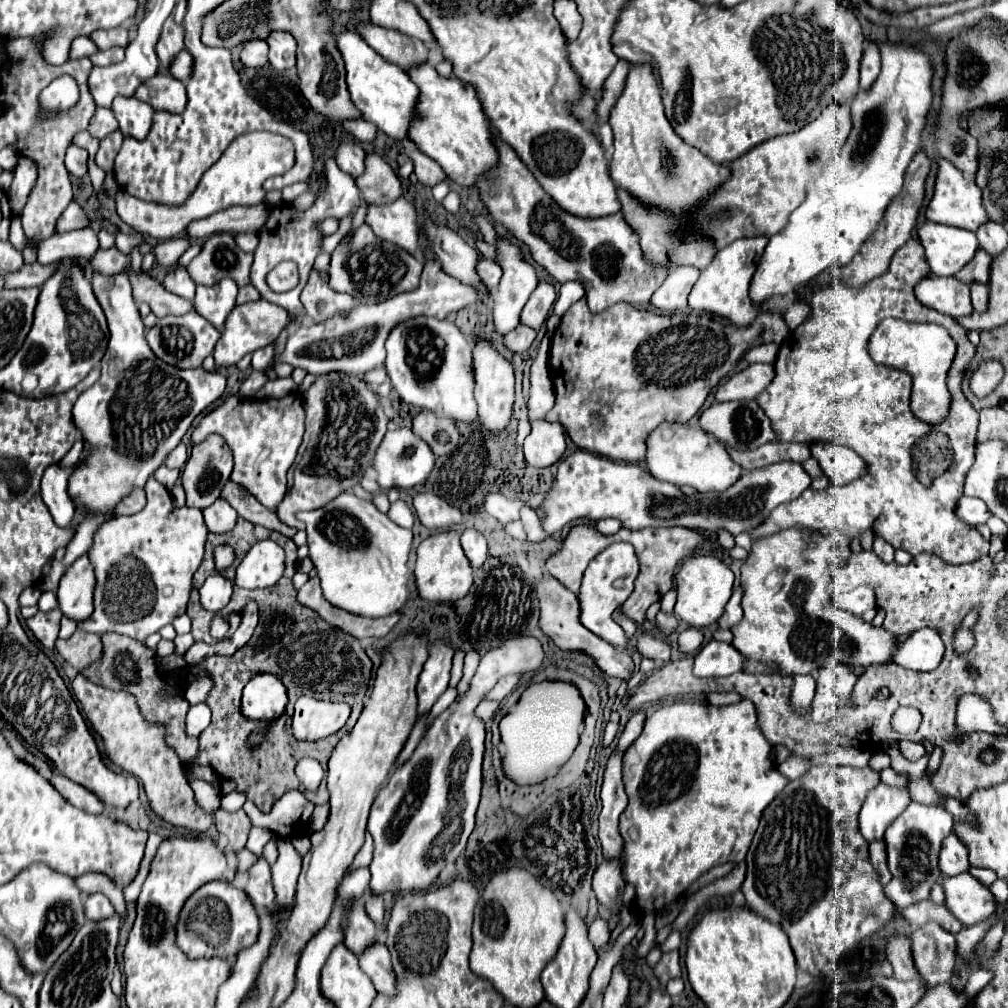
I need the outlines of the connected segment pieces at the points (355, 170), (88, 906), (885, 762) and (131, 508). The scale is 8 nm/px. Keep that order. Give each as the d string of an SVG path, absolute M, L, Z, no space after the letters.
M342 139L336 143L334 147L334 155L336 155L336 163L342 171L346 171L352 177L358 177L364 171L364 149L352 141L352 139Z
M92 893L88 895L86 903L84 903L84 913L90 921L100 921L100 919L108 919L114 915L114 909L110 905L110 901L106 899L106 895L102 893Z
M880 751L880 753L874 753L872 759L870 759L870 767L874 771L882 771L886 767L890 767L890 757L886 755L886 751Z
M136 487L134 491L130 491L130 495L126 495L116 507L114 507L114 515L132 515L132 513L138 513L140 509L144 509L146 505L146 495L144 495L144 489Z

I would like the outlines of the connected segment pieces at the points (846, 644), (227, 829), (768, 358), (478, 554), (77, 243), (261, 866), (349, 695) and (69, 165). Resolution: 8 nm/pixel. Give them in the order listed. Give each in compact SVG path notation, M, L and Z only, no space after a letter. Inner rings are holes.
M786 529L778 535L760 539L752 545L752 553L742 565L742 611L744 617L740 623L736 623L730 631L734 635L732 645L742 651L744 671L752 675L816 675L820 665L824 665L824 659L832 651L842 651L846 655L846 665L854 669L856 675L862 675L870 667L888 667L890 655L898 647L898 635L886 631L884 627L874 627L872 623L866 623L862 617L852 615L850 611L840 609L834 605L828 583L832 579L832 567L842 567L850 557L848 545L836 543L834 539L822 539L820 535L810 535L800 529Z
M218 809L216 811L216 817L214 817L214 823L216 823L218 831L228 837L226 851L244 849L246 839L248 839L248 833L252 829L252 823L250 823L250 817L242 809L240 811L234 811L234 813L228 813L224 809Z
M766 343L766 345L758 345L752 347L750 351L746 351L744 359L752 365L752 363L774 363L778 355L778 345L776 343Z
M466 529L462 533L462 549L474 569L480 569L484 565L488 557L488 547L486 547L486 537L480 531Z
M92 229L72 231L66 235L54 233L50 239L42 241L38 245L38 261L42 265L50 265L68 255L80 255L80 257L92 261L96 251L98 251L98 237Z
M258 857L258 861L248 869L248 873L250 873L250 881L244 891L252 899L258 913L262 913L266 907L270 907L274 903L270 863L264 857Z
M240 517L230 533L222 533L222 535L208 533L208 537L206 537L204 561L194 575L194 587L192 587L188 611L186 611L188 617L192 619L194 639L206 641L206 643L212 641L212 637L210 637L212 617L198 603L198 587L204 583L206 577L210 577L214 573L220 573L228 579L234 579L234 569L236 569L238 561L244 557L244 553L254 543L258 543L262 539L272 539L286 551L286 571L284 571L282 579L268 589L254 589L254 591L236 589L230 603L222 611L222 617L226 617L230 621L230 629L236 629L238 621L240 621L242 605L246 605L246 601L254 599L260 607L260 621L258 621L258 627L256 627L250 643L246 643L242 649L238 649L232 657L208 657L196 665L200 669L206 669L210 679L214 681L214 687L210 689L210 693L206 697L206 705L212 707L212 723L200 735L198 759L194 759L194 763L188 763L188 769L190 769L192 779L198 777L198 779L208 781L222 795L230 793L234 789L244 791L248 795L248 799L254 801L262 813L268 813L286 791L302 787L294 775L296 761L302 757L314 757L326 769L330 753L342 735L330 735L330 739L324 739L318 743L306 743L306 741L296 741L286 725L270 725L270 729L262 727L262 725L250 725L250 721L242 719L242 715L238 711L244 685L254 677L254 673L274 673L274 675L280 675L284 685L290 689L290 693L292 693L290 697L302 697L306 693L312 695L312 691L314 691L316 697L324 699L320 689L330 687L330 697L328 697L330 701L332 699L346 701L352 707L352 715L344 727L344 731L350 731L362 713L362 699L364 699L364 693L368 689L372 661L364 653L364 649L360 647L358 639L328 625L314 611L310 611L308 607L302 607L296 601L296 589L292 587L292 577L296 573L296 545L294 545L294 541L284 537L282 533L268 531L268 529L258 527L254 523L248 523ZM218 545L230 545L236 551L236 561L226 571L218 571L214 565L214 549ZM258 731L264 733L264 741L262 741L262 745L252 749L248 745L248 735L258 733Z
M70 145L66 151L66 169L70 175L82 179L88 171L88 151L76 145Z

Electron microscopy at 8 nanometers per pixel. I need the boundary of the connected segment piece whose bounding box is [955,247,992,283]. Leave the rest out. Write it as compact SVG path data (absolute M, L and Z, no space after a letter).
M978 247L976 255L972 257L972 261L966 264L966 266L955 275L955 277L964 283L968 283L968 281L970 281L970 283L972 283L972 281L988 283L990 259L992 259L992 257L990 257L982 247Z

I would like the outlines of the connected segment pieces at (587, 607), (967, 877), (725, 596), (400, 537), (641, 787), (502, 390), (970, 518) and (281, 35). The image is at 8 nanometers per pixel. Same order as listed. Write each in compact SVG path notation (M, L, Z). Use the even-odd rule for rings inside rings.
M614 543L612 547L608 547L606 551L602 551L600 555L596 555L590 561L590 565L584 573L584 579L582 579L580 593L578 593L580 611L582 611L582 625L616 647L624 647L628 639L626 639L622 627L612 619L612 613L632 593L636 575L638 575L638 561L636 561L634 549L630 547L630 551L628 551L628 547L624 543Z
M970 873L940 877L940 885L944 889L948 911L962 923L978 923L978 919L986 919L986 915L994 915L996 899L978 879Z
M700 553L684 559L676 573L678 601L674 607L674 617L686 621L690 627L708 627L716 623L728 599L732 597L732 587L734 587L734 573L724 561L712 555L700 555Z
M342 493L338 495L338 499L334 499L332 503L328 503L318 511L302 511L298 513L298 519L306 523L308 549L310 549L308 557L314 563L314 569L322 585L322 593L330 605L344 609L352 615L374 617L374 619L404 611L410 597L410 581L414 579L408 567L412 531L398 527L384 513L380 513L370 501L358 499L354 493Z
M746 699L736 703L736 705L726 705L726 707L702 705L700 702L675 701L672 705L664 705L658 711L654 711L650 717L646 717L642 735L624 753L622 777L624 777L624 785L626 785L628 807L624 809L622 819L620 819L620 833L626 841L626 847L624 847L624 879L636 887L636 907L640 911L646 911L646 913L660 911L664 905L678 899L686 891L686 887L692 885L708 869L712 869L716 865L730 863L730 861L734 861L734 863L744 861L762 811L788 785L788 779L770 761L770 749L772 749L772 745L758 731L754 705Z
M480 339L474 347L474 381L476 381L476 403L478 403L478 421L490 431L504 431L514 415L514 371L508 359L504 359L488 341Z
M960 497L956 513L958 513L958 517L962 517L962 521L966 521L970 525L984 525L992 517L986 503L982 499L974 499L974 497Z
M272 31L266 37L266 43L270 47L268 61L274 69L290 69L296 65L296 41L286 31Z

